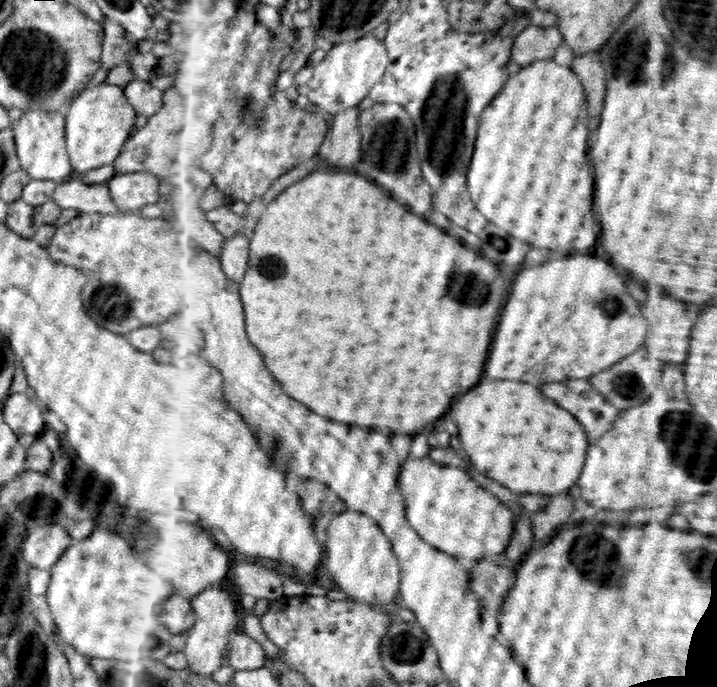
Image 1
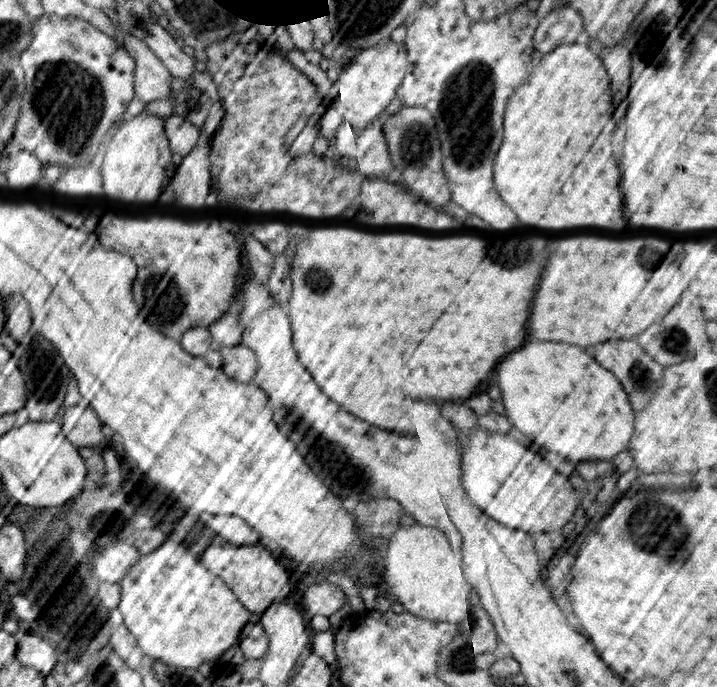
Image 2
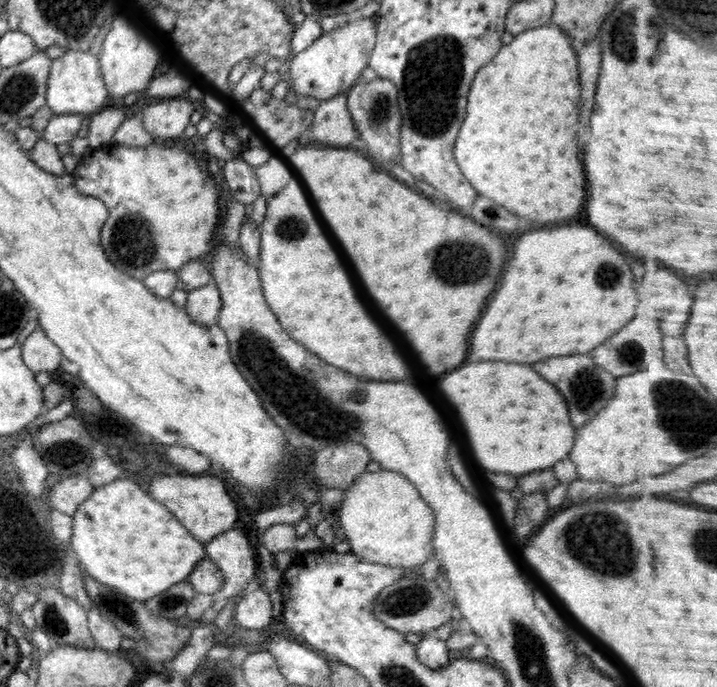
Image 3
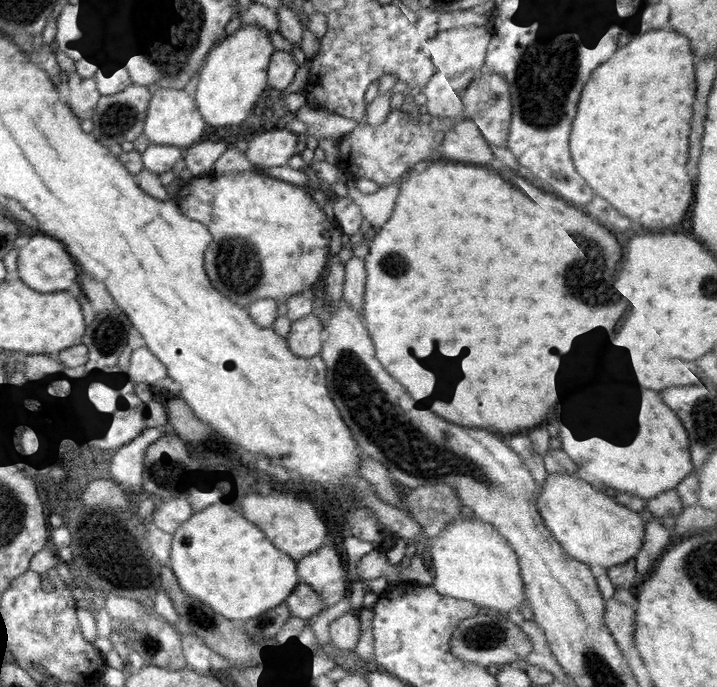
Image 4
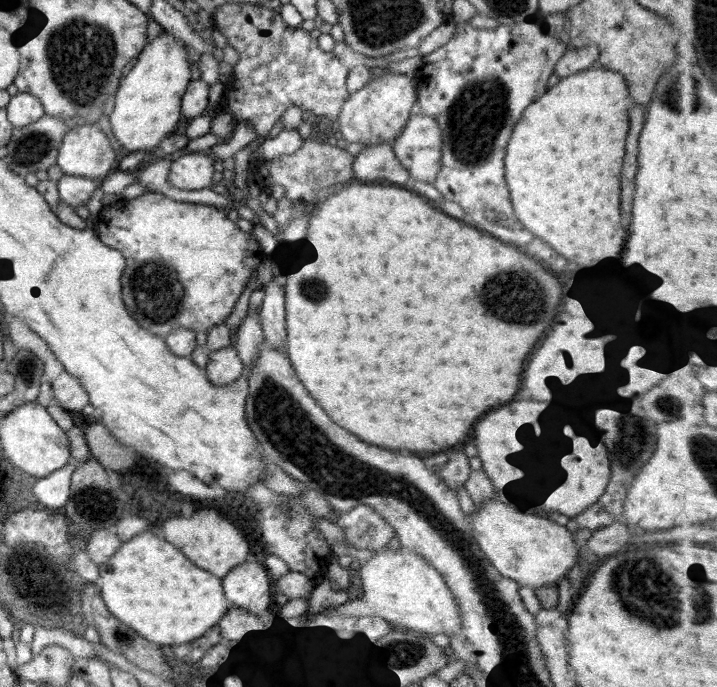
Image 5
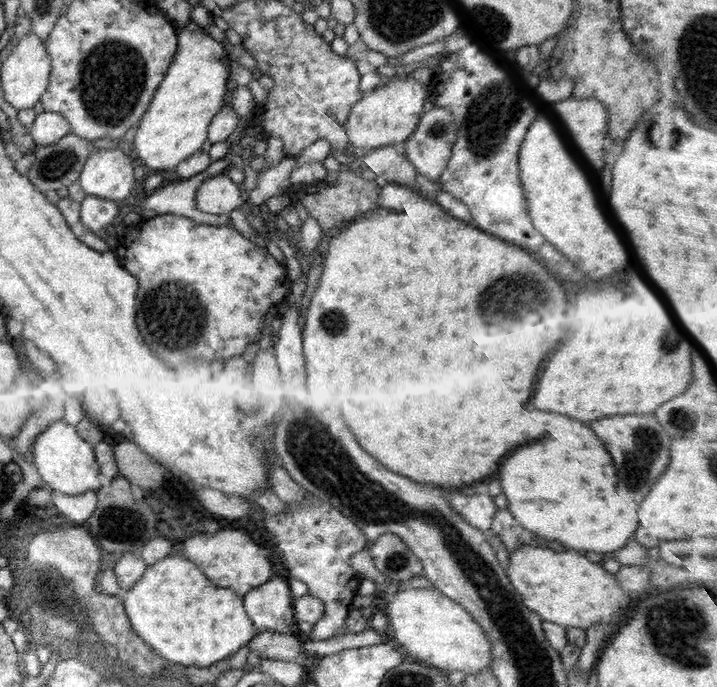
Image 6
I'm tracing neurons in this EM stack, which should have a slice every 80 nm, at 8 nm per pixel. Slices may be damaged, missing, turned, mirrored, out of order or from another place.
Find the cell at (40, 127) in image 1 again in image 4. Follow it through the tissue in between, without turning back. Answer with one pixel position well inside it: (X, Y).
(172, 120)

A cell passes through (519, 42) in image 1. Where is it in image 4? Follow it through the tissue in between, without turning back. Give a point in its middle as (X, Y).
(650, 17)

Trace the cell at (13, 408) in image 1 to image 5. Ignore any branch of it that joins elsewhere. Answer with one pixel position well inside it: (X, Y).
(68, 394)

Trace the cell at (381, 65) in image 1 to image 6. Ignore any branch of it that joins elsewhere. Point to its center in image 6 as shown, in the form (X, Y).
(388, 116)

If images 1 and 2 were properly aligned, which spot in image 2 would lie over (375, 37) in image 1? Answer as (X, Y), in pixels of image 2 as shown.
(393, 36)

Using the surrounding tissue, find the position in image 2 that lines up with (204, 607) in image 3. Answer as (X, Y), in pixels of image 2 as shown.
(260, 673)

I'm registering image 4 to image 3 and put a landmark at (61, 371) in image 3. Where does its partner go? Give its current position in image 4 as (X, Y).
(163, 389)

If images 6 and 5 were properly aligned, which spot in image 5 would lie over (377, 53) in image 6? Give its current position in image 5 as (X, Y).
(362, 58)

